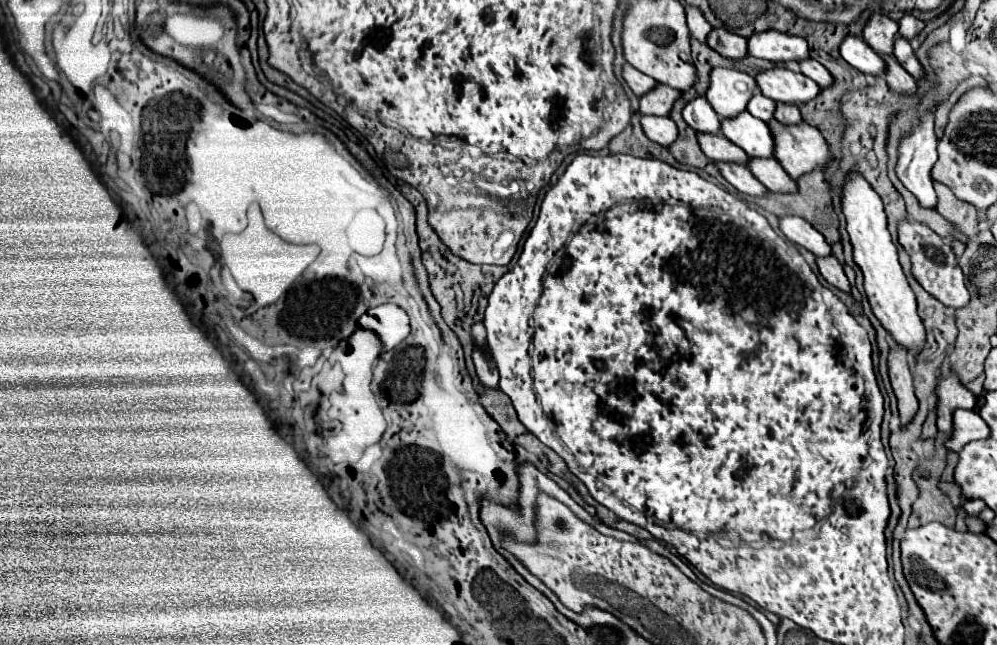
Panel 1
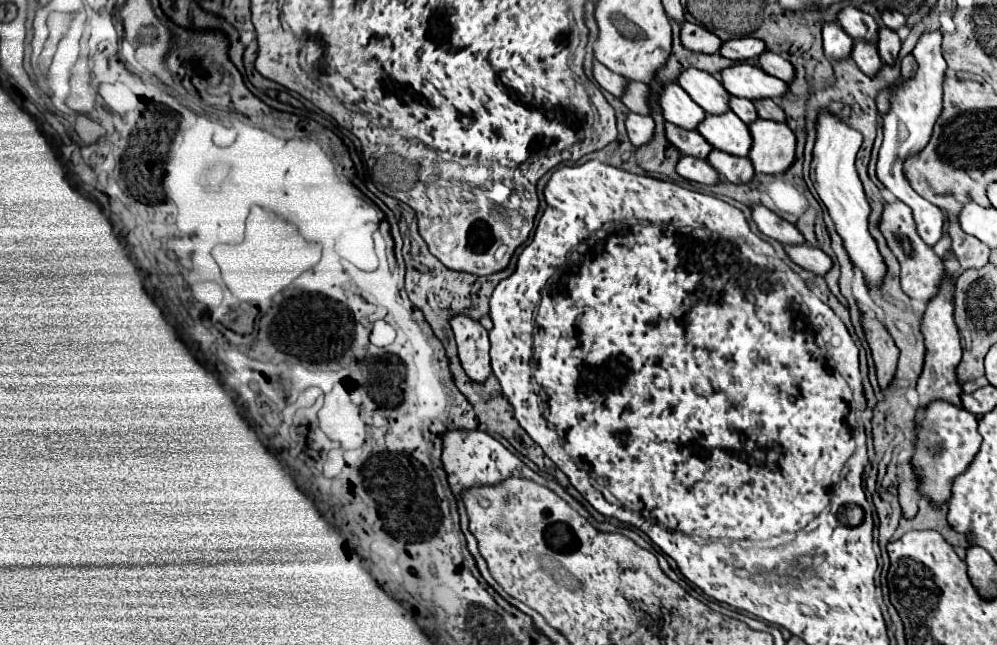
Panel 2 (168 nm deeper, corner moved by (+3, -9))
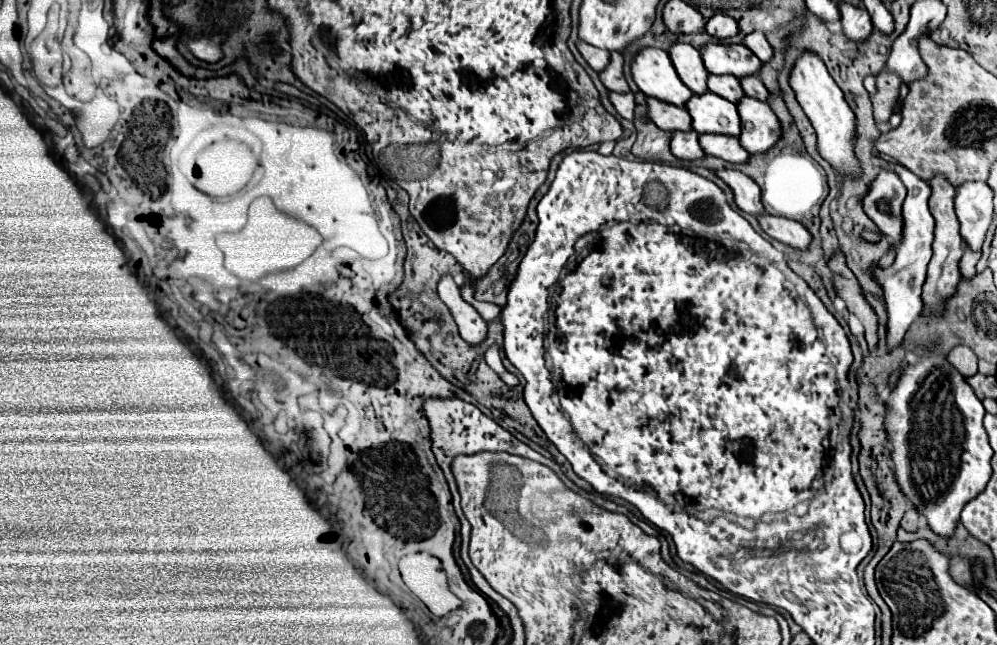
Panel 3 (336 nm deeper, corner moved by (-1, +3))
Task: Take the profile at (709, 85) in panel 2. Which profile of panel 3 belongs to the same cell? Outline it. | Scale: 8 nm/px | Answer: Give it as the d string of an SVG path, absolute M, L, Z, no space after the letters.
M677 43L673 45L673 49L669 49L669 57L677 69L677 75L681 77L681 81L685 81L685 85L689 85L689 89L693 89L693 93L701 95L709 91L707 89L709 71L705 69L701 53L695 47Z

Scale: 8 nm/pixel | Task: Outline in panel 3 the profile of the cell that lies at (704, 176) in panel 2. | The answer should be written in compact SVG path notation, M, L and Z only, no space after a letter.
M695 131L673 133L671 153L677 159L685 159L685 161L699 161L699 159L705 157L705 153L703 153L703 149L699 145L699 135Z

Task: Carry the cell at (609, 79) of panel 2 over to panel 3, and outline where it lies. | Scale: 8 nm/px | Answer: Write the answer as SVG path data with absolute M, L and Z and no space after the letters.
M579 41L577 47L579 47L581 55L585 57L585 61L587 61L597 73L601 73L601 71L609 65L609 53L607 53L607 51L597 49L597 47L593 47L593 45L589 45L589 43L583 43L583 41Z

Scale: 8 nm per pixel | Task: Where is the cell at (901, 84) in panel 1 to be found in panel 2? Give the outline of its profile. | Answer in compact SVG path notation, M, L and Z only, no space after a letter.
M855 41L853 51L851 51L851 59L867 75L875 75L881 67L881 59L877 53L875 41Z

